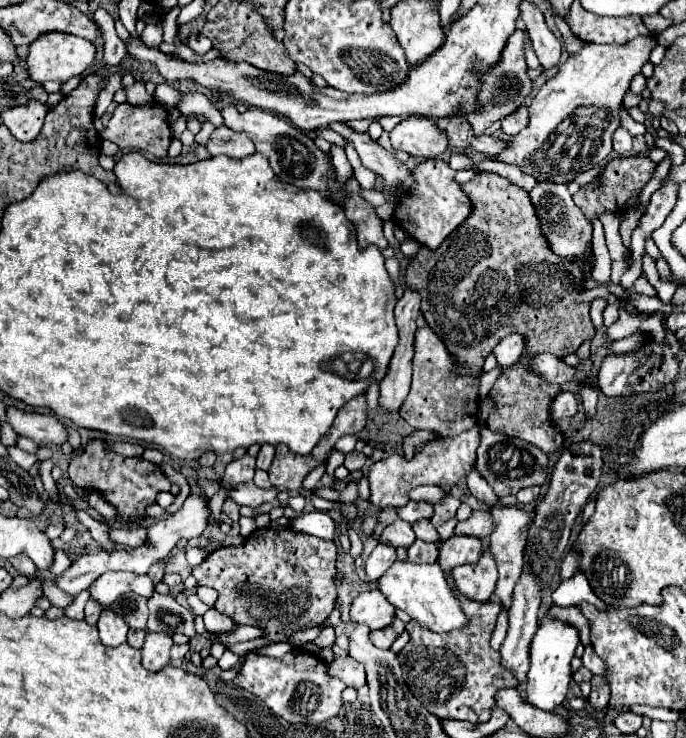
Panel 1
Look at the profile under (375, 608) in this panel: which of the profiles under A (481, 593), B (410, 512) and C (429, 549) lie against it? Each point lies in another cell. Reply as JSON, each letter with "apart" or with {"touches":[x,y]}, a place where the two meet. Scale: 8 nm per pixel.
{"A":"apart","B":"apart","C":"apart"}

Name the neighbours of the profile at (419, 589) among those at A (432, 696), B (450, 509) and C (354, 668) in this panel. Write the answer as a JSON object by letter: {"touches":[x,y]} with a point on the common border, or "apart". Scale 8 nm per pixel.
{"A":{"touches":[450,631]},"B":"apart","C":"apart"}

